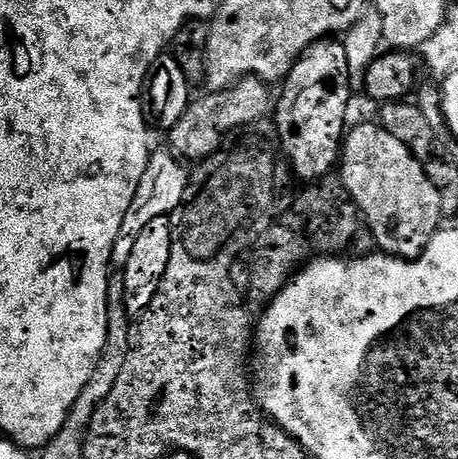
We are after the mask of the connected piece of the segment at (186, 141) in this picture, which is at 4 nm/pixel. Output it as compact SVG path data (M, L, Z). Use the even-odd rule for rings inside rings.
M256 77L242 78L232 83L220 92L203 93L203 98L195 97L190 106L176 120L176 124L169 130L169 149L179 159L190 164L197 164L215 154L222 145L226 135L242 126L252 126L263 121L262 117L269 115L272 110L271 87L262 79ZM187 158L187 159L186 159ZM190 161L190 162L189 162Z

